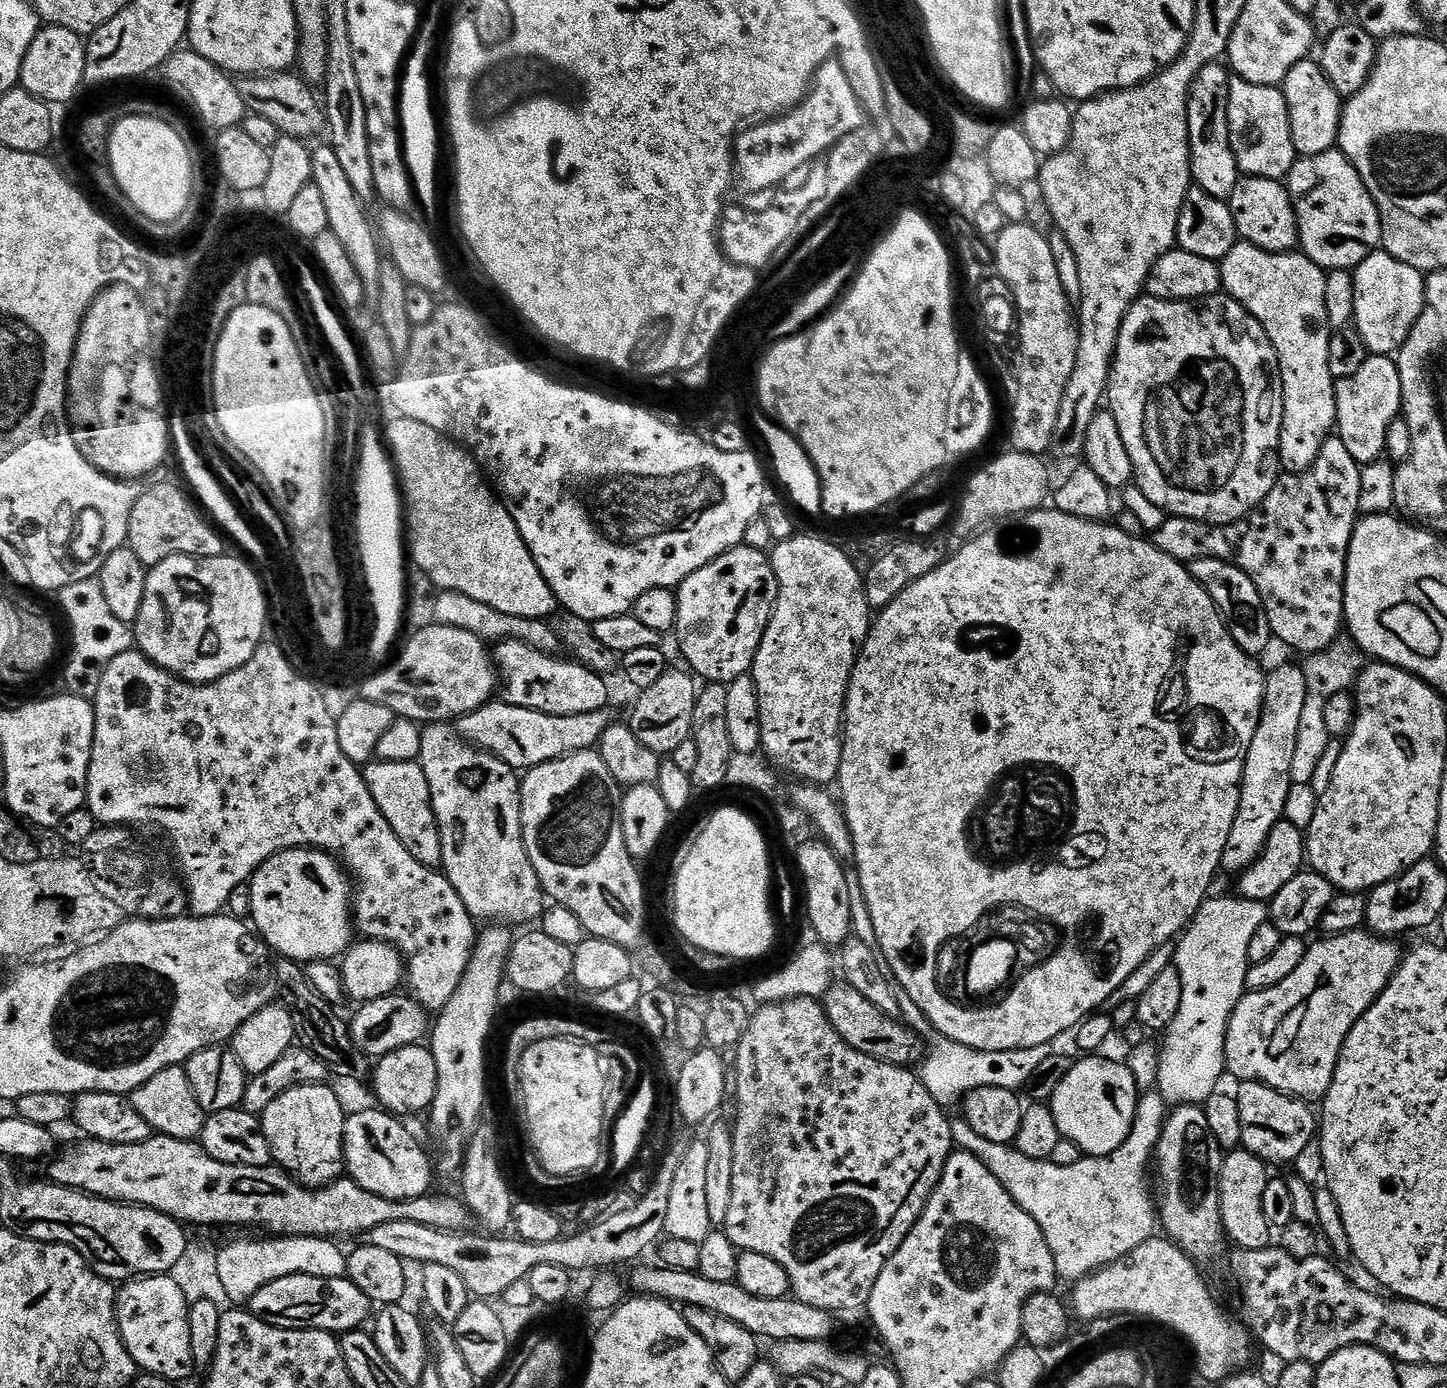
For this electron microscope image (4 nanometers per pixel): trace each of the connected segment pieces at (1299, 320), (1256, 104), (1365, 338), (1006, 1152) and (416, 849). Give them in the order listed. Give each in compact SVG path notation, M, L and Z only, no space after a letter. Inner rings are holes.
M1237 242L1219 261L1220 282L1223 291L1237 300L1243 308L1258 318L1260 325L1272 343L1276 355L1275 367L1280 367L1278 380L1278 440L1281 444L1300 444L1311 436L1316 436L1324 427L1331 425L1336 418L1336 389L1332 380L1333 365L1328 359L1330 325L1326 310L1325 269L1320 268L1303 251L1267 252L1247 242Z
M1239 78L1229 79L1228 121L1230 142L1234 146L1234 154L1241 173L1244 176L1261 176L1283 181L1298 159L1290 110L1283 87L1255 84Z
M1372 252L1352 272L1354 286L1354 331L1361 345L1374 356L1399 353L1426 303L1426 276L1414 266L1406 266L1389 252Z
M1156 1089L1139 1095L1133 1129L1126 1142L1108 1157L1080 1156L1068 1164L1051 1164L1048 1158L1024 1156L1015 1147L1007 1148L1004 1144L995 1144L984 1136L979 1136L977 1129L967 1122L953 1123L952 1138L957 1149L973 1152L990 1171L1002 1182L1002 1186L1034 1218L1046 1238L1047 1245L1054 1256L1057 1277L1061 1281L1077 1282L1091 1276L1105 1265L1117 1260L1133 1250L1136 1243L1148 1236L1144 1230L1146 1224L1146 1204L1150 1198L1144 1192L1144 1165L1151 1163L1155 1148L1160 1140L1162 1129L1162 1101Z
M381 760L372 762L363 769L364 781L373 802L384 816L386 822L398 834L398 838L416 857L429 866L440 863L440 827L432 809L432 791L426 774L419 763L412 760Z

